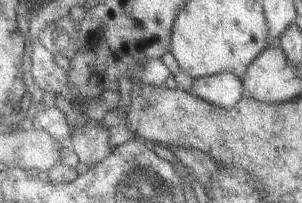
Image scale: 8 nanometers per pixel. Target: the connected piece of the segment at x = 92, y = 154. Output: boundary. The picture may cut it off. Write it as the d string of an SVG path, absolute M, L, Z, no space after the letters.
M88 118L84 124L76 123L75 127L73 148L82 162L91 168L112 156L117 146L113 149L110 146L110 126L104 127L104 122Z

